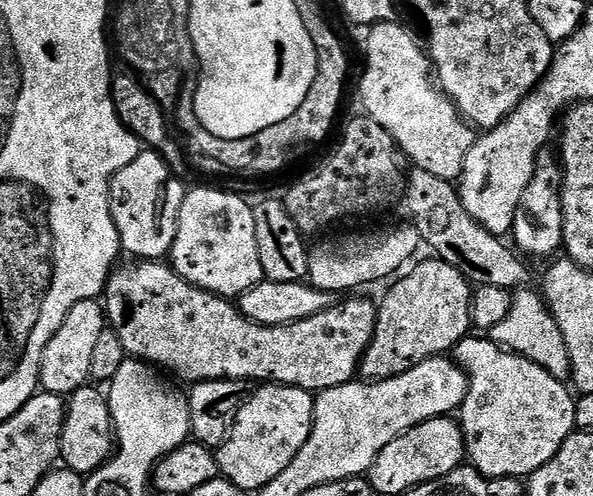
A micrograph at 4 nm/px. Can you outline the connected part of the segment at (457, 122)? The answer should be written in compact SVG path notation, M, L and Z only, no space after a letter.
M400 22L374 24L366 36L364 56L368 65L360 80L363 111L391 134L397 148L413 160L415 167L430 170L443 180L459 181L464 175L466 154L474 143L473 129L438 87L429 53Z

